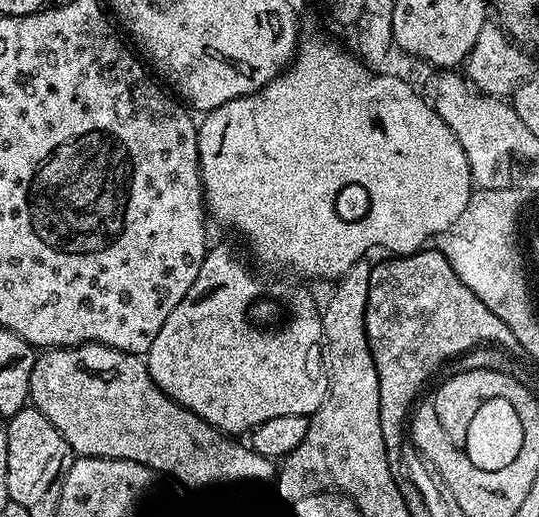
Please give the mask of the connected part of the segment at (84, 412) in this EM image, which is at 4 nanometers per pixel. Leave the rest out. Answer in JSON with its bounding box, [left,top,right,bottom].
[30,343,276,493]

